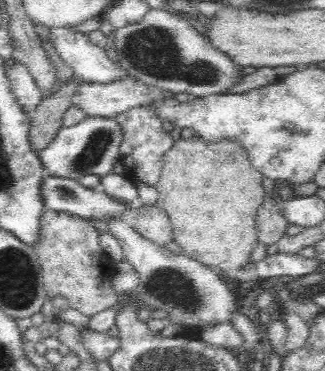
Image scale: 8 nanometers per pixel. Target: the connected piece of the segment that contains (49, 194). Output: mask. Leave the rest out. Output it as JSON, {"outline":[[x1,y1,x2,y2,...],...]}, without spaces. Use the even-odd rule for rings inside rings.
{"outline":[[49,174,42,178,40,182,40,197,42,197,42,210,54,212,67,212,68,214,80,217,83,219,98,219,112,218,112,216,122,216,124,213,131,212,135,214,134,210,130,210,122,203,108,197,98,183,94,188,86,188,78,184,77,180,69,178,60,178,59,176,50,176]]}

